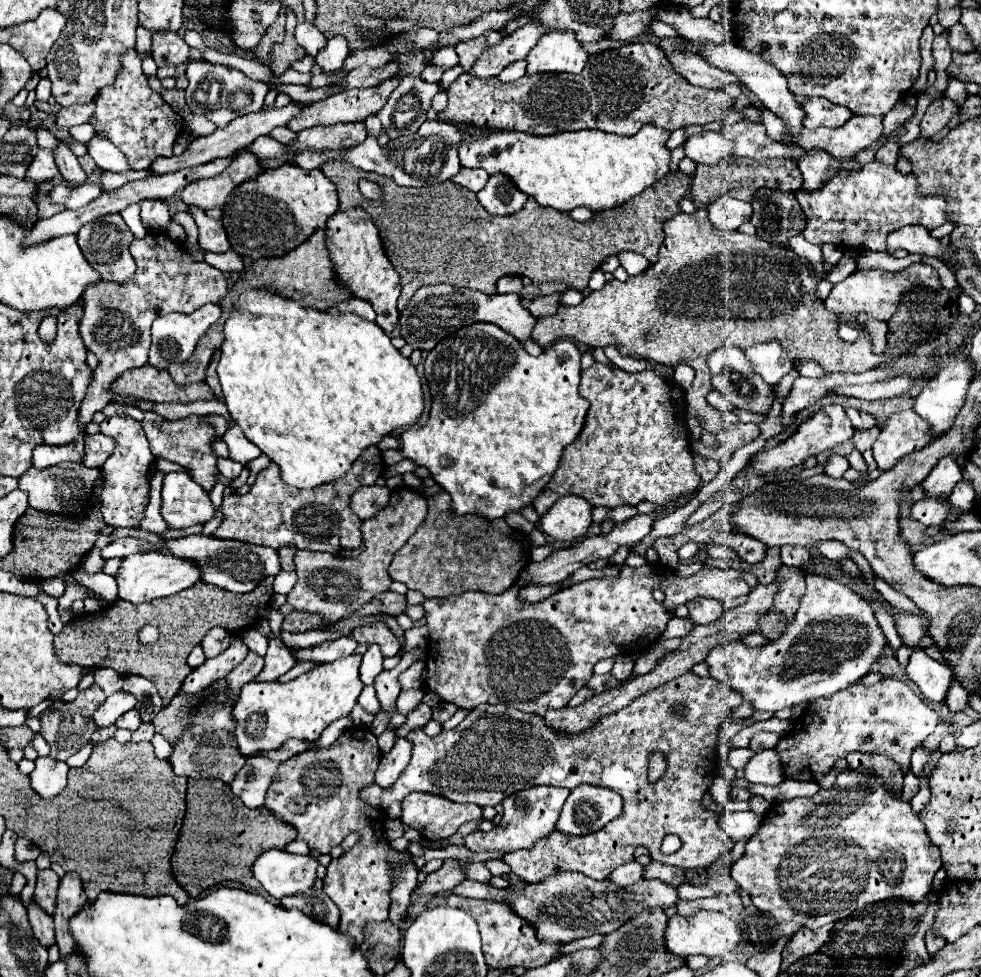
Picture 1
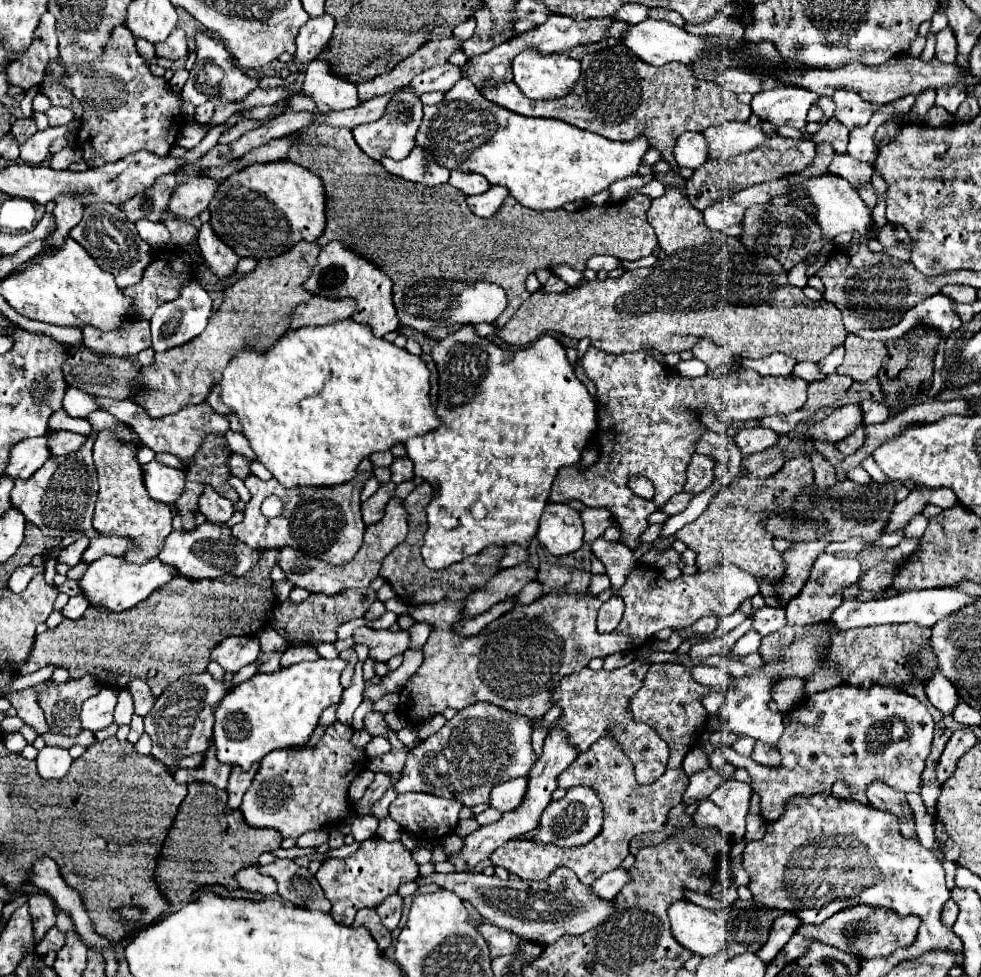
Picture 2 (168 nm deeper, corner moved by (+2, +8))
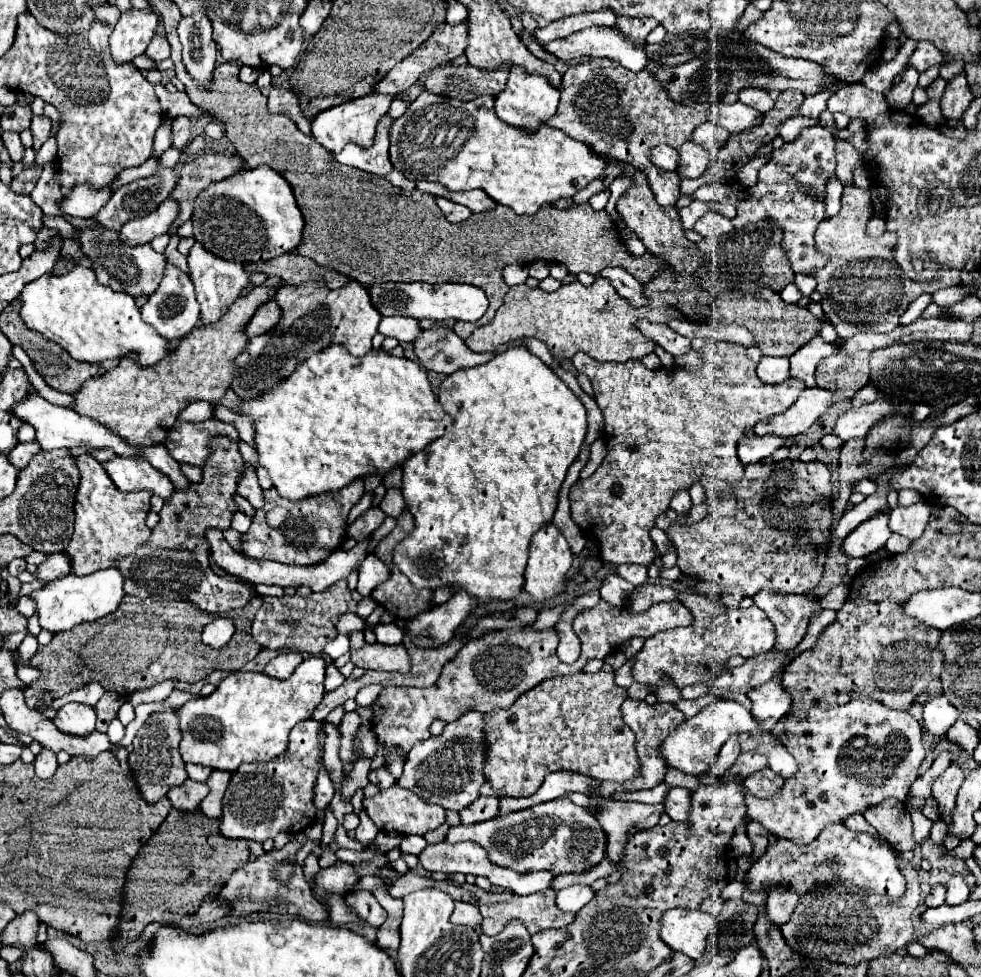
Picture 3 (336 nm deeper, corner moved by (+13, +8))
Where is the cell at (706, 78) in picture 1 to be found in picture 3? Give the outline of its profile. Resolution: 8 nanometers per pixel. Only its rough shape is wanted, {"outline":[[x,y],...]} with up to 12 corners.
{"outline":[[746,88],[738,94],[740,102],[768,114],[774,100],[766,90]]}

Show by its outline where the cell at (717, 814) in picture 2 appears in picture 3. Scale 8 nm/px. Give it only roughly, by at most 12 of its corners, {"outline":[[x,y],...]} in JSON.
{"outline":[[672,788],[664,812],[672,820],[688,818],[690,790]]}

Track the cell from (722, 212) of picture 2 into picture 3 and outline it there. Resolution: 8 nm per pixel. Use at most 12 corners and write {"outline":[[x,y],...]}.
{"outline":[[706,212],[694,232],[702,238],[716,238],[732,232],[732,220]]}

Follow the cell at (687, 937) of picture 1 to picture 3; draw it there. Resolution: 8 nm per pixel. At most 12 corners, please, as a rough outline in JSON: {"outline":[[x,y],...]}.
{"outline":[[674,908],[662,916],[660,938],[698,960],[716,918]]}

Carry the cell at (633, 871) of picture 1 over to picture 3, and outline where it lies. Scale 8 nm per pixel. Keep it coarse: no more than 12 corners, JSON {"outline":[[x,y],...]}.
{"outline":[[570,886],[556,894],[562,912],[578,912],[594,898],[590,886]]}

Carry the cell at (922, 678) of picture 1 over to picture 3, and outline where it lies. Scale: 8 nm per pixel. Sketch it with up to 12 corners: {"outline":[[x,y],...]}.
{"outline":[[936,696],[924,704],[924,730],[946,738],[958,710]]}

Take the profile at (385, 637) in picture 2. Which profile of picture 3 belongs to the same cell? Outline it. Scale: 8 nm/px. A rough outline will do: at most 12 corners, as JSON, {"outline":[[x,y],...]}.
{"outline":[[364,644],[350,650],[364,670],[410,672],[402,644]]}

